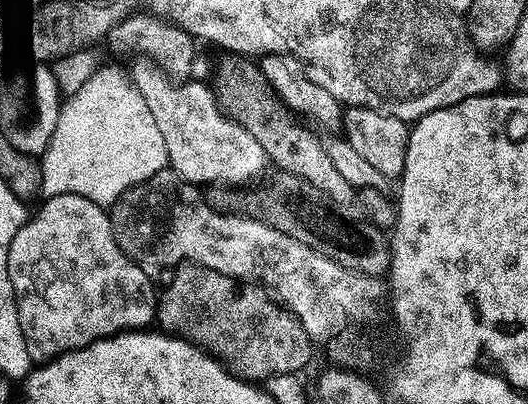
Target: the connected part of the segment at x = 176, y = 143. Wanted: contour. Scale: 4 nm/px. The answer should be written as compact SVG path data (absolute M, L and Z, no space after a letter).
M146 65L139 72L133 75L133 83L141 96L141 103L147 106L147 111L151 114L150 122L157 129L161 129L161 134L165 139L165 147L168 150L168 164L170 170L176 171L183 179L188 179L190 183L204 185L203 183L231 183L227 185L247 185L269 167L269 160L265 149L261 149L261 144L255 140L253 133L249 133L246 127L239 123L232 123L223 114L223 108L215 92L210 86L196 81L175 81L172 87L167 87L167 95L155 95L155 79L158 70L154 66Z

